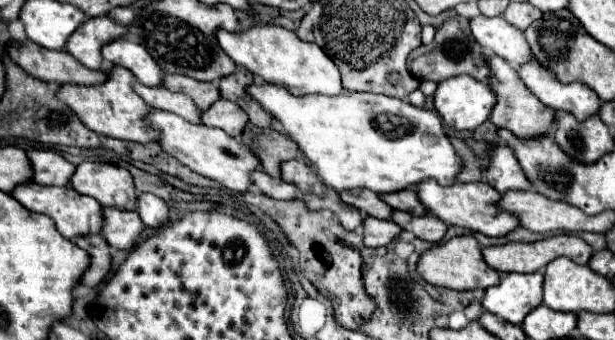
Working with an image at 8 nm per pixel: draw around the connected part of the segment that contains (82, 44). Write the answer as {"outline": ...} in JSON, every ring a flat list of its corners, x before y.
{"outline":[[97,16,97,18,89,18,87,22,83,22,67,40,65,50,79,60,85,68,91,70,99,70,101,68,101,46,125,36,125,28,119,26,117,22,113,22,107,16]]}

